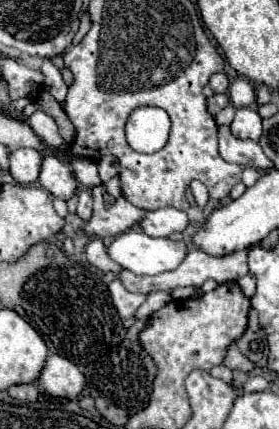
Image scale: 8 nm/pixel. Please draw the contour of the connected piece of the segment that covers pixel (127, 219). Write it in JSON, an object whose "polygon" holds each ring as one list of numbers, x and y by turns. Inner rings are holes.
{"polygon":[[91,190,95,198,93,204,93,216,85,222,83,232,95,238,113,238,121,232,127,232,129,228,133,228,137,224,137,220,141,220,141,216,145,216,145,210,135,208,133,204,129,204,123,196,117,198,113,204,105,204,101,190]]}

